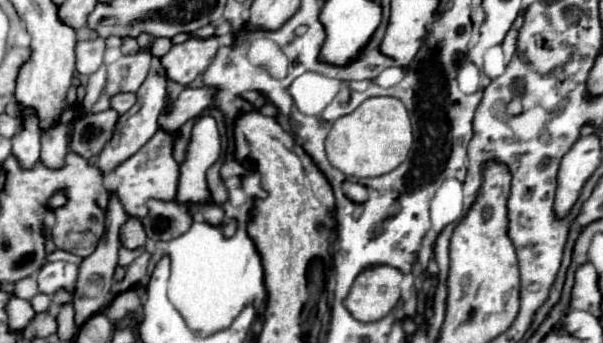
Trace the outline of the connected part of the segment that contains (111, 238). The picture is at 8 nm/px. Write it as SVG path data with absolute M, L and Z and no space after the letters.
M112 193L110 195L110 205L108 205L108 213L106 213L106 231L104 231L104 237L100 239L96 251L92 255L88 255L82 263L80 263L80 269L78 269L78 281L76 281L76 291L74 291L74 309L76 309L76 325L84 325L94 313L102 311L112 295L110 295L110 289L112 289L112 283L114 283L114 269L118 265L118 249L120 249L120 237L118 237L118 231L122 227L122 223L128 219L122 203L118 201L118 197Z

